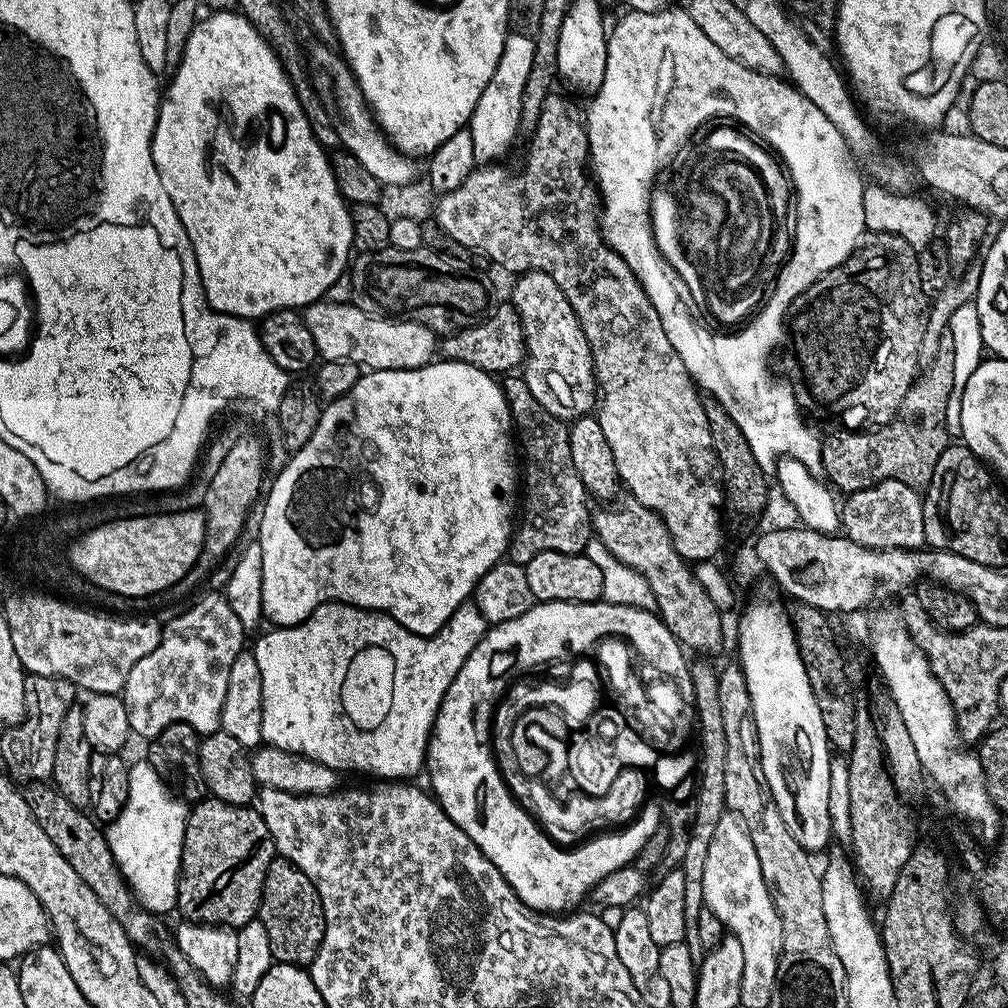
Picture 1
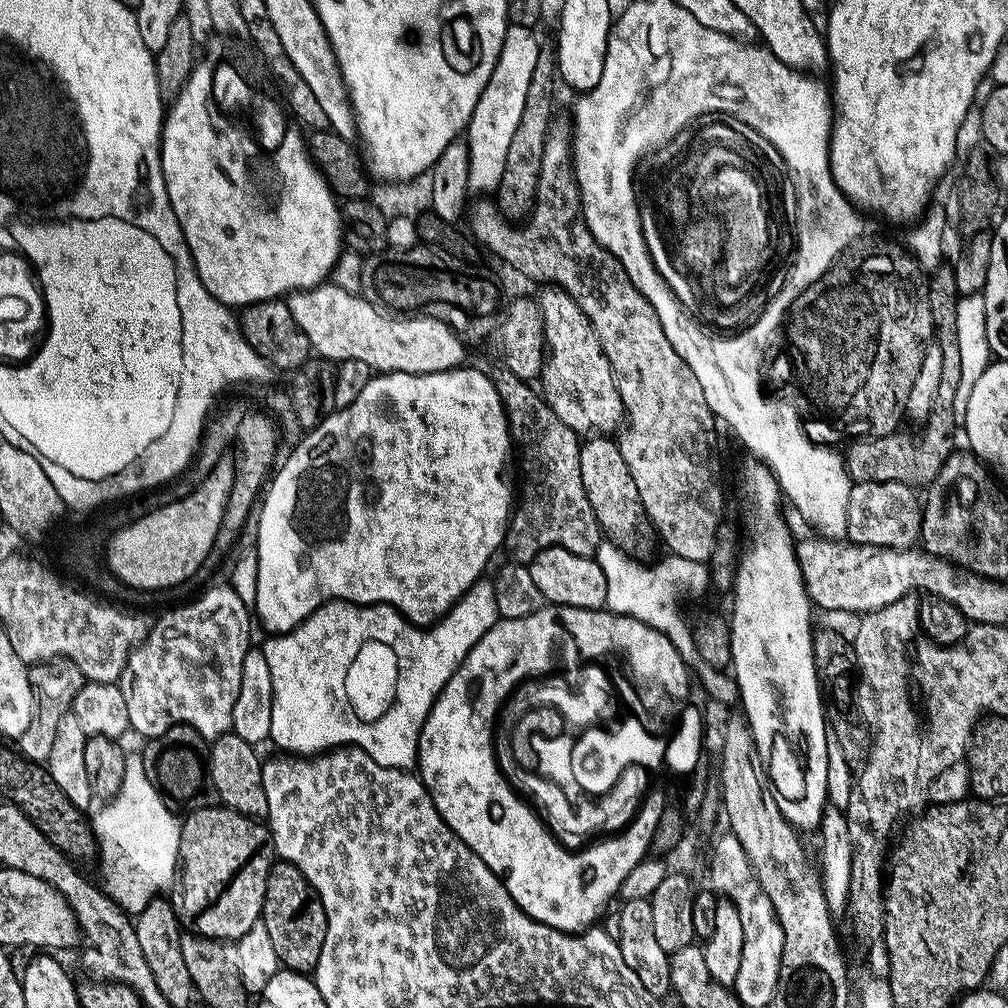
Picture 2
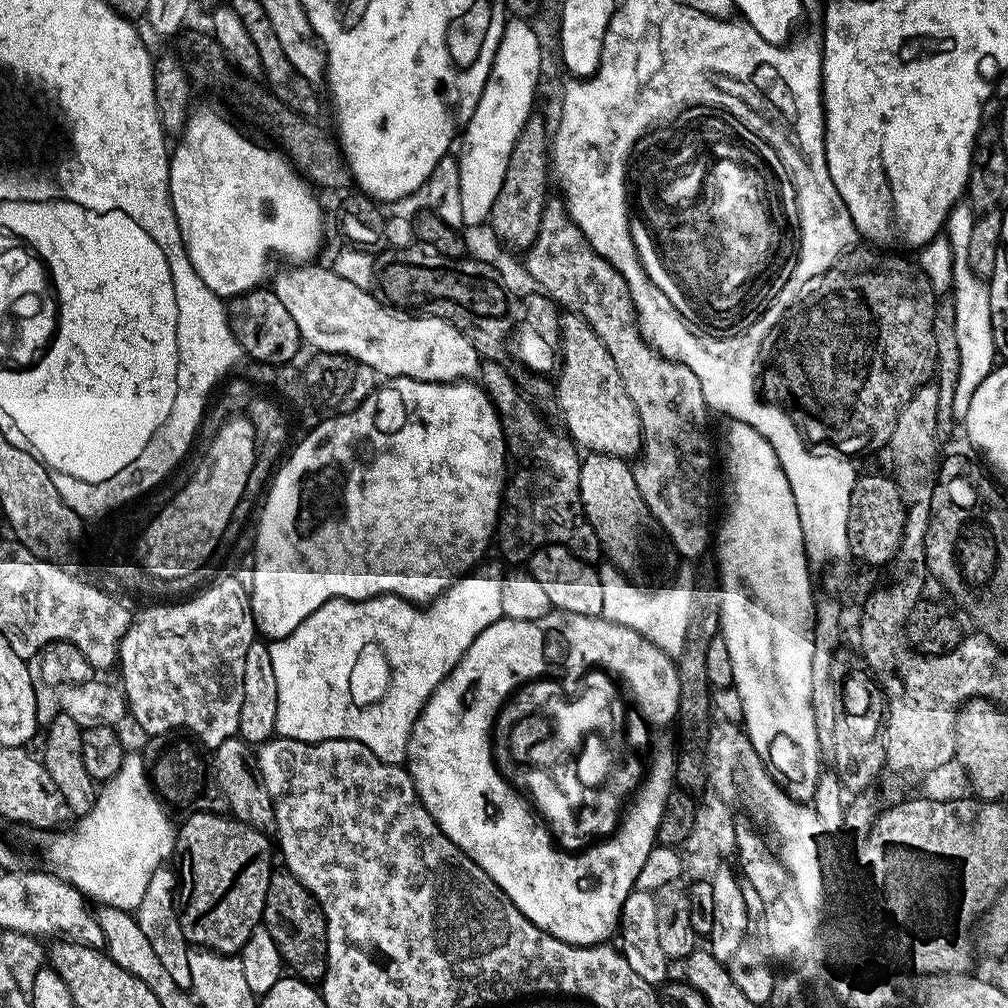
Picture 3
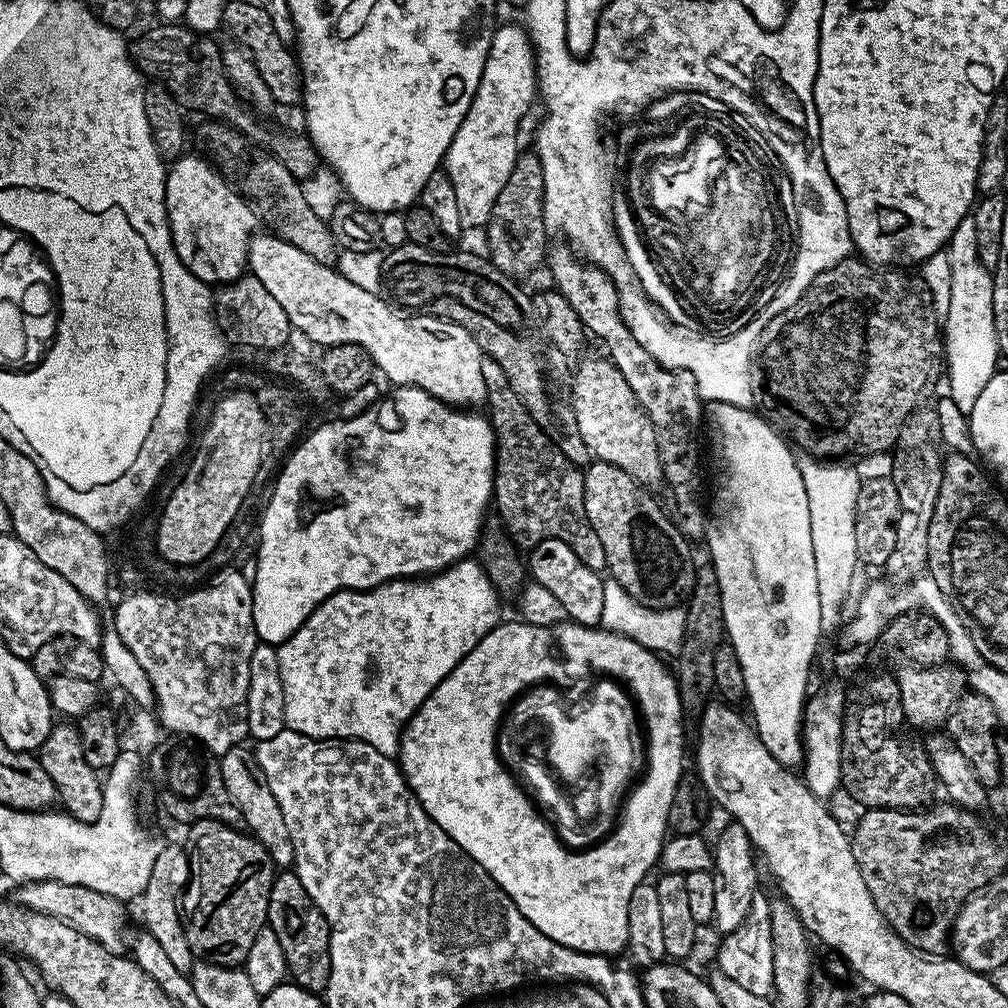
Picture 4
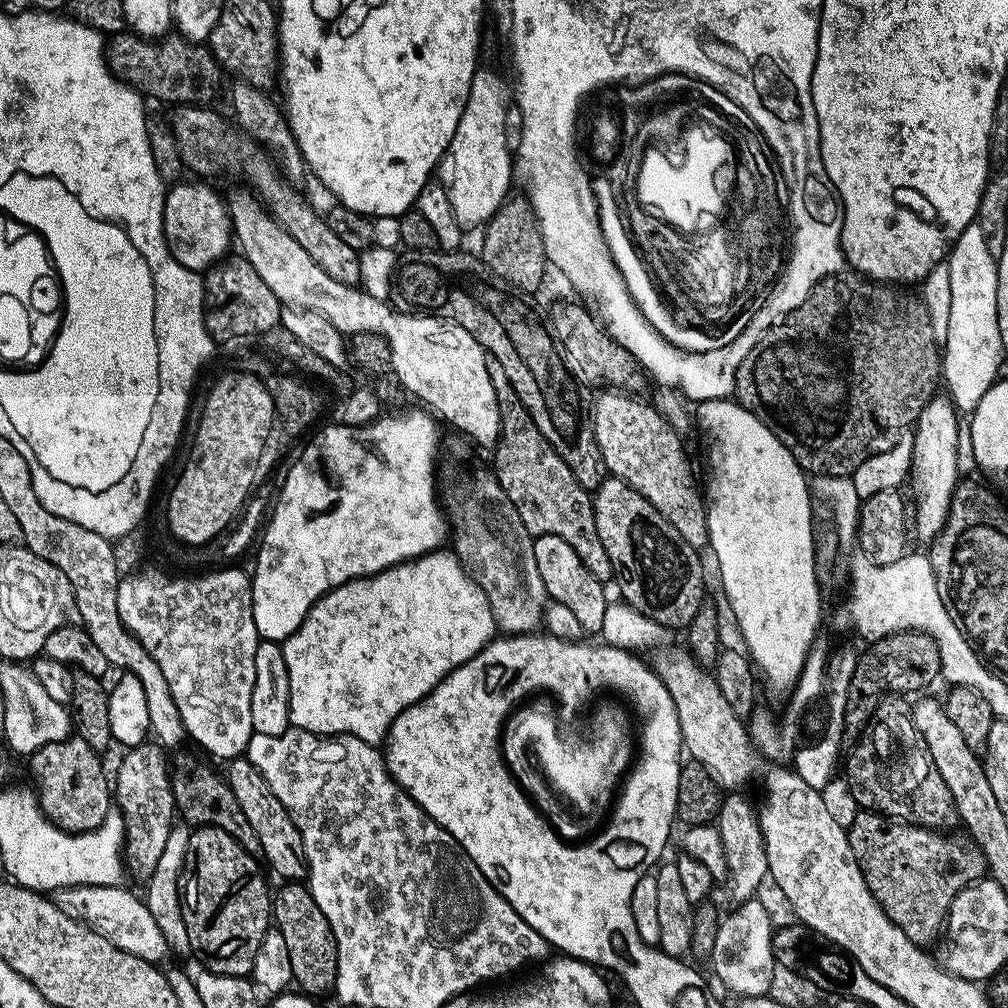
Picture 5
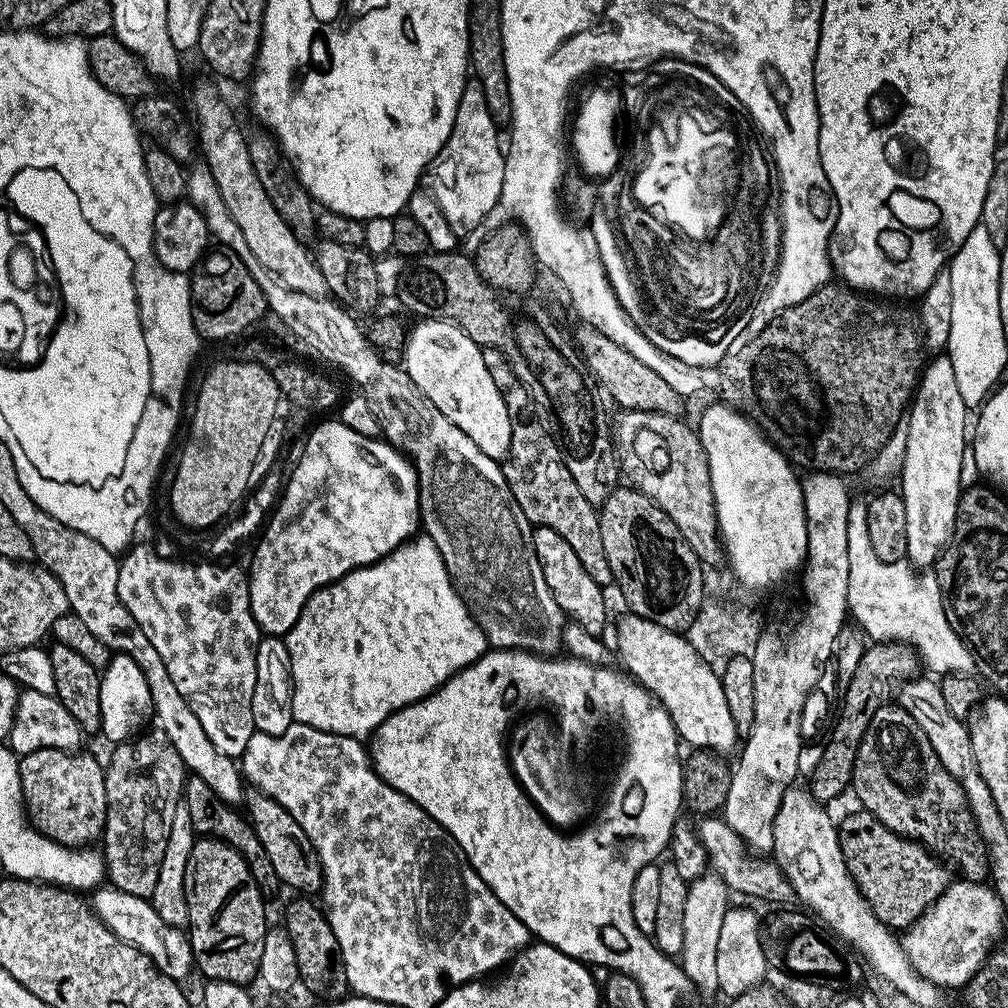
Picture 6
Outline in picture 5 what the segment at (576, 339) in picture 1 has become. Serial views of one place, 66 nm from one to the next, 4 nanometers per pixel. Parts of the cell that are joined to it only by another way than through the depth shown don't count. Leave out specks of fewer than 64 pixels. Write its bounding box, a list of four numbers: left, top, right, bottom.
[592,389,708,549]

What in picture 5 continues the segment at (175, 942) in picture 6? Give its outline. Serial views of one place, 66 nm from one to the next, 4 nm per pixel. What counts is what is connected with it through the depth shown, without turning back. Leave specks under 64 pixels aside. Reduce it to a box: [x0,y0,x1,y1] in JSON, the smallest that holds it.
[54,884,170,962]

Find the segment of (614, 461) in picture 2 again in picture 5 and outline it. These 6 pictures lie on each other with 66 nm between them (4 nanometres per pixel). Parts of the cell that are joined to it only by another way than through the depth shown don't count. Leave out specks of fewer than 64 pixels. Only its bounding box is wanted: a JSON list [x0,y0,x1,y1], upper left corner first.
[592,479,706,629]

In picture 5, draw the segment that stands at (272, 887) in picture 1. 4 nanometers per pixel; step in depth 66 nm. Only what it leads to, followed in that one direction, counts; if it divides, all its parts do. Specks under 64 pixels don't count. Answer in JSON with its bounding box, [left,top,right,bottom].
[272,882,338,998]

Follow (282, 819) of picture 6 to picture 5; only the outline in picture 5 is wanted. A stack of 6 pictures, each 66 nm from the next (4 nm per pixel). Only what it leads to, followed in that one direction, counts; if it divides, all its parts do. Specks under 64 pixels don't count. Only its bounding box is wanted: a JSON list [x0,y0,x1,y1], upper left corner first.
[226,758,308,882]

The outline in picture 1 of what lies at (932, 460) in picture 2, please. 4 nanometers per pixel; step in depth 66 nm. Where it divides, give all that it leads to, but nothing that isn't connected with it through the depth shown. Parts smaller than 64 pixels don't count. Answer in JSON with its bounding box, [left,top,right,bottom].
[820,331,954,494]

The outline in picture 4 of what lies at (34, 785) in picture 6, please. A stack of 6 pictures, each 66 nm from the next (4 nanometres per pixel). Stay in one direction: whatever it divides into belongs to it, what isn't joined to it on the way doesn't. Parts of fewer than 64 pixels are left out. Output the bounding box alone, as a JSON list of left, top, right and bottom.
[38,722,104,824]

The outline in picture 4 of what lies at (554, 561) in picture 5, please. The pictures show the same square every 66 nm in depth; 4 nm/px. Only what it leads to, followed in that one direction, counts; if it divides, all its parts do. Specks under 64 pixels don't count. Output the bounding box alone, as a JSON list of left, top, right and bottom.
[526,540,603,626]

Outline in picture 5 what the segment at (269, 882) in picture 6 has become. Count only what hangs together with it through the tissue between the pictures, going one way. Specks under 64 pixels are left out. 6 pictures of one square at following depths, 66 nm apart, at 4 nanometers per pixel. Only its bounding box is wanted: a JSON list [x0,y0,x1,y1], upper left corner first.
[170,750,262,857]

